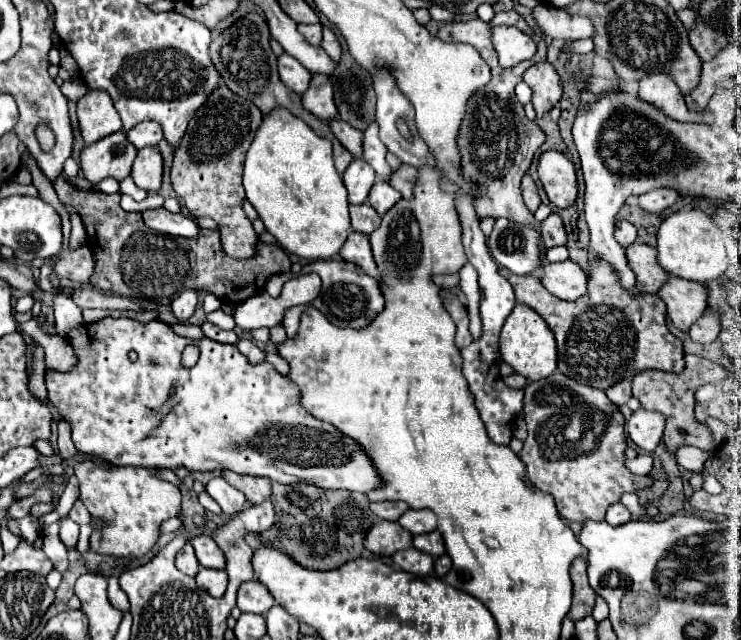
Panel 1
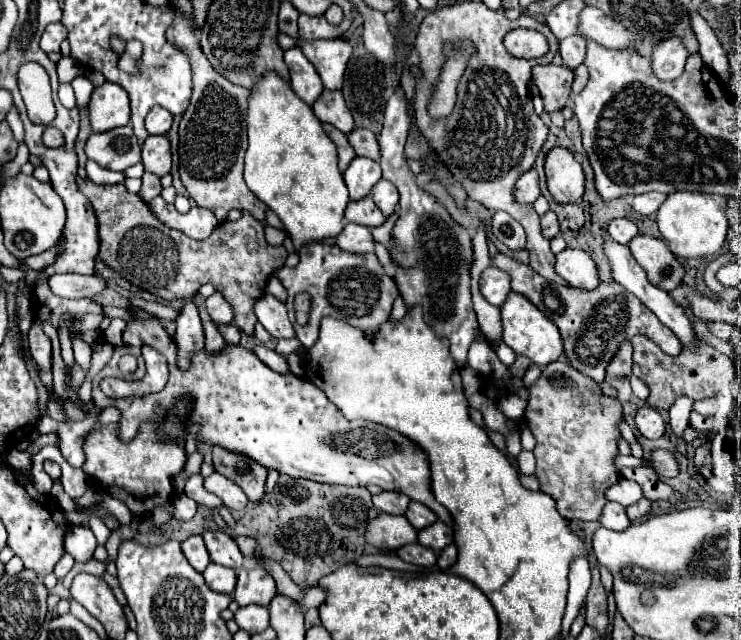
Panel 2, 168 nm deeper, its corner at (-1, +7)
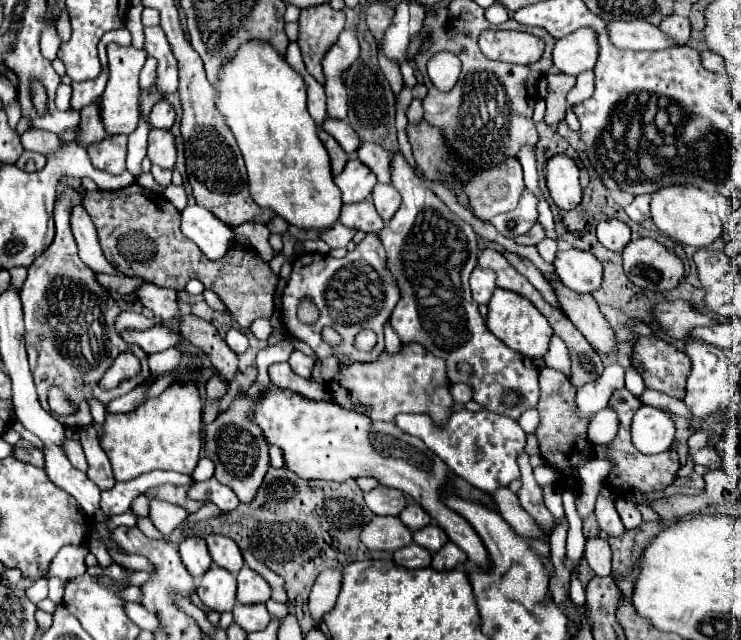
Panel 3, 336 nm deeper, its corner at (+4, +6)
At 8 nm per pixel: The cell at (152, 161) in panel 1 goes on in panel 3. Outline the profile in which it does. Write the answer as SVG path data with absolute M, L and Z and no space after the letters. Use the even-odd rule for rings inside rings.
M151 129L149 131L149 147L147 157L153 165L159 165L163 169L173 169L175 165L175 139L171 131L165 129Z

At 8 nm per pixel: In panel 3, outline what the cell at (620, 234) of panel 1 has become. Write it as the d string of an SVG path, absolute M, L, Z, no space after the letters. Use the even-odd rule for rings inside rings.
M619 219L601 221L597 225L597 239L611 251L623 251L623 247L631 241L631 229Z

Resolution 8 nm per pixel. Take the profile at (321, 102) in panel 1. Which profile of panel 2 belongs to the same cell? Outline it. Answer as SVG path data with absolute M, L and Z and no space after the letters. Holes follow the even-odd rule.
M324 90L324 96L320 96L316 100L316 106L312 106L312 110L314 110L314 114L318 116L320 122L332 124L334 128L338 128L344 134L354 130L352 114L350 114L350 110L348 110L340 92Z

